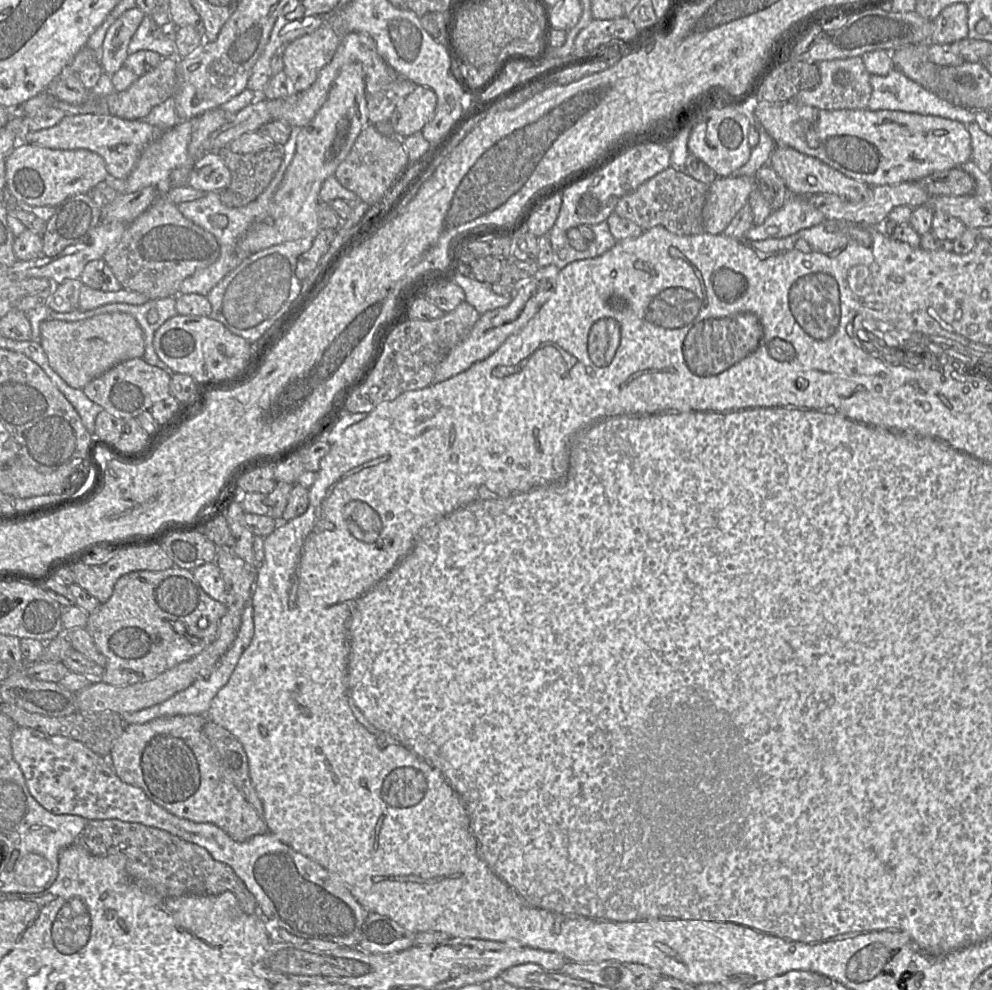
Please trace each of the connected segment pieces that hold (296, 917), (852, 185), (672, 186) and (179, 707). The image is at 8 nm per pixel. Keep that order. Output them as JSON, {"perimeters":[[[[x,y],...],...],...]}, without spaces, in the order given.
{"perimeters":[[[[16,726],[11,735],[13,760],[19,765],[32,797],[56,815],[79,815],[90,820],[118,819],[165,830],[205,848],[212,857],[230,866],[254,895],[261,916],[289,933],[306,938],[358,947],[362,926],[369,915],[335,874],[294,851],[271,833],[238,842],[213,823],[178,817],[153,802],[145,792],[121,780],[109,761],[83,743],[64,736]]],[[[776,145],[769,164],[784,181],[791,195],[833,194],[847,201],[860,202],[871,190],[871,186],[853,180],[822,161],[787,146]]],[[[669,167],[641,184],[634,192],[620,198],[613,211],[633,221],[643,231],[662,226],[677,235],[698,235],[704,232],[702,210],[708,187],[684,172]]],[[[248,601],[244,607],[241,625],[238,631],[238,634],[228,648],[228,650],[220,657],[219,661],[215,665],[212,672],[207,677],[198,678],[193,682],[187,689],[180,691],[173,695],[171,698],[166,701],[130,713],[120,714],[126,724],[145,724],[157,718],[163,717],[172,717],[177,715],[206,715],[207,711],[210,708],[213,698],[216,696],[218,691],[227,684],[229,681],[238,660],[243,653],[243,651],[249,646],[252,637],[254,635],[254,621],[253,621],[253,606],[251,601]]]]}

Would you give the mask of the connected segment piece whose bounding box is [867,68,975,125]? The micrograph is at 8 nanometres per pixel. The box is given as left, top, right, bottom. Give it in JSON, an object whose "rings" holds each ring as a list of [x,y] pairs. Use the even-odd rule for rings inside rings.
{"rings":[[[894,68],[886,76],[870,75],[872,88],[871,97],[867,106],[870,111],[892,110],[920,115],[931,115],[955,120],[969,125],[975,121],[975,111],[961,106],[955,106],[947,100],[925,89],[915,81],[908,78],[900,70]]]}

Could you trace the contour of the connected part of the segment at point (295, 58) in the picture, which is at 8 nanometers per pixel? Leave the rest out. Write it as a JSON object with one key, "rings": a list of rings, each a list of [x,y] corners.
{"rings":[[[321,26],[286,46],[283,71],[295,92],[303,92],[315,82],[320,70],[331,61],[339,42],[330,26]]]}

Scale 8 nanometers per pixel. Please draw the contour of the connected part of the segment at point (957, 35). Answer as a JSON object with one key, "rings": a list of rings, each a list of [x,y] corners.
{"rings":[[[957,3],[944,8],[933,20],[934,31],[928,41],[928,46],[932,44],[945,45],[958,42],[968,38],[968,4]]]}

